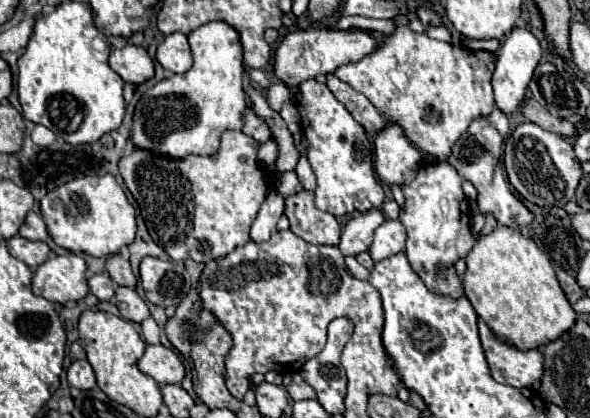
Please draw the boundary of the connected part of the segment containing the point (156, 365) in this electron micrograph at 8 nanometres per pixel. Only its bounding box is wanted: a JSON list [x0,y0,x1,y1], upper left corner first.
[138,345,186,385]

